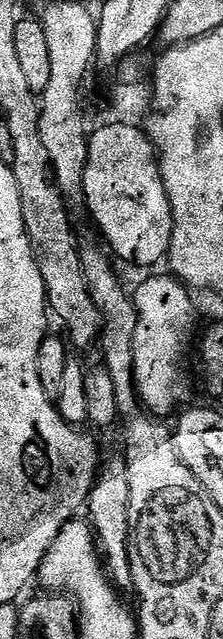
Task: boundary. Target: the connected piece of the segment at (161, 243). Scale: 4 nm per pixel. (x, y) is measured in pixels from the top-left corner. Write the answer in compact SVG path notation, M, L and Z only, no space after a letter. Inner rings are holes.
M114 124L91 135L85 169L85 206L101 229L100 237L118 259L137 266L166 261L173 235L173 209L161 179L157 151L142 127Z

